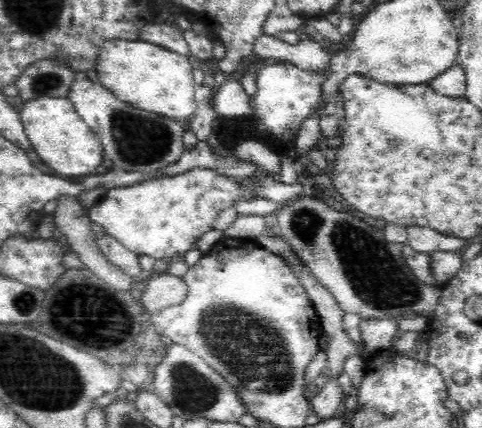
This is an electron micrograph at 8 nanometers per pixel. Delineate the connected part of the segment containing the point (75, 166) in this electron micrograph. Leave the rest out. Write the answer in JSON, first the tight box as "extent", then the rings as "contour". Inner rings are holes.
{"extent":[19,95,104,177],"contour":[[[42,95],[38,99],[22,103],[19,112],[26,135],[31,141],[32,149],[40,159],[56,170],[58,175],[78,177],[90,176],[96,167],[104,161],[104,150],[100,138],[90,129],[90,126],[73,109],[72,102],[67,97]]]}

